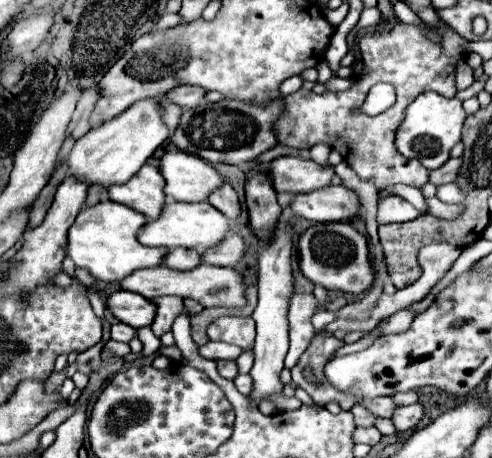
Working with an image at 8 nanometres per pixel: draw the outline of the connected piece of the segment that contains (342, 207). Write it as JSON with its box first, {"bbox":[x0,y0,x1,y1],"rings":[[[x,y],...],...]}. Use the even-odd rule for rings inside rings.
{"bbox":[290,186,358,222],"rings":[[[324,186],[314,192],[296,194],[290,210],[294,216],[312,222],[350,220],[358,210],[358,196],[344,186]]]}

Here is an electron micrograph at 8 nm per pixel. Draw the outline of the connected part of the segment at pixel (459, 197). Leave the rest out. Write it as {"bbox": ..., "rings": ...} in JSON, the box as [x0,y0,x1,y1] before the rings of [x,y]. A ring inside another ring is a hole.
{"bbox":[436,183,464,203],"rings":[[[455,183],[438,186],[436,197],[445,203],[458,203],[464,200],[464,194]]]}

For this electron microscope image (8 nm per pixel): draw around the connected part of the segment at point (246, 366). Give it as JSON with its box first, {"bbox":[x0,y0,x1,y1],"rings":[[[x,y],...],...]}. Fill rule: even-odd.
{"bbox":[236,350,254,374],"rings":[[[244,350],[244,352],[236,358],[236,364],[238,364],[240,374],[248,374],[248,370],[250,370],[252,364],[254,364],[254,352],[252,352],[252,350]]]}

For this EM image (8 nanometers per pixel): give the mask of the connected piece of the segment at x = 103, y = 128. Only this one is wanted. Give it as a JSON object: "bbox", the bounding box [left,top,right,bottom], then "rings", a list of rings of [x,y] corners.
{"bbox":[68,98,168,192],"rings":[[[144,98],[124,110],[120,116],[92,128],[86,136],[76,140],[68,164],[70,174],[80,176],[90,184],[102,184],[104,192],[110,184],[124,184],[136,170],[152,156],[152,152],[168,138],[168,128],[162,120],[160,98]]]}

